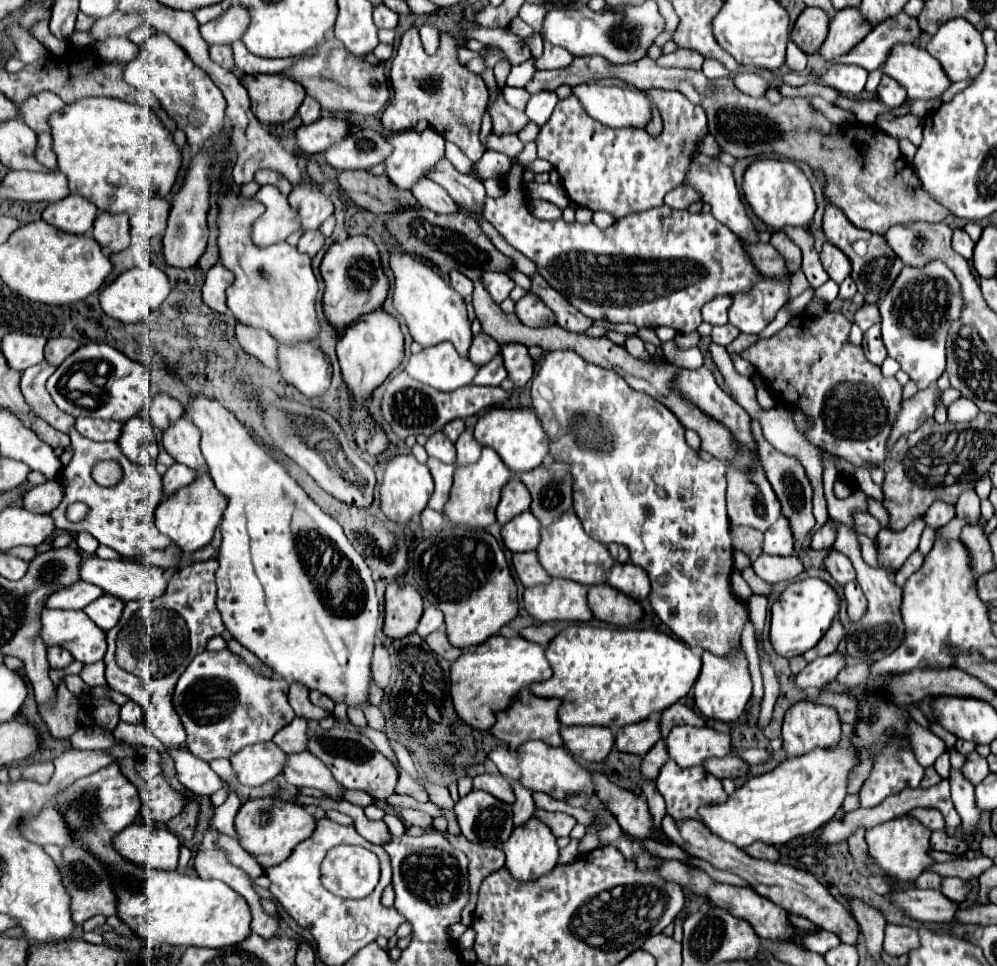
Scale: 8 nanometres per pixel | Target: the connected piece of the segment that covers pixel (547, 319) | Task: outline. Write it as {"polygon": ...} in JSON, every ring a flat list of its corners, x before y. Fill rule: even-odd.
{"polygon":[[531,293,515,303,515,315,527,327,547,327,555,323,555,315,551,313,551,309,547,309,547,305,543,305,543,301]]}

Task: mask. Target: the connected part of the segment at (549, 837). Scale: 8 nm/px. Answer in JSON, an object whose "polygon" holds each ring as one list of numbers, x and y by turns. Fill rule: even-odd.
{"polygon":[[529,819,525,825,515,827,505,847,505,867,517,881,535,881,549,875,559,859,557,839,541,821]]}

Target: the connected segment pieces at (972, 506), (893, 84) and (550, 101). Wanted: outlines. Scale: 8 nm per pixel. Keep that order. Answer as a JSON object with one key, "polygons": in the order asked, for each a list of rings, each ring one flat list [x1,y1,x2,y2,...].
{"polygons":[[[967,489,967,493,959,497,955,509,957,509,959,519,965,519,969,525,977,525,981,513,979,513,979,497,973,489]],[[883,77,881,83,879,83,879,89,877,89,877,99,887,109,895,109,907,99,907,93,903,93,903,87,897,81,891,81,889,77]],[[539,91,539,93,531,95,531,99,529,99,527,107,525,107,525,113,527,113,527,117,529,117,533,123,545,125,547,119,551,117,551,113,553,113,557,101,559,101,559,99,557,99,557,95,555,95,553,91,551,91,551,93]]]}

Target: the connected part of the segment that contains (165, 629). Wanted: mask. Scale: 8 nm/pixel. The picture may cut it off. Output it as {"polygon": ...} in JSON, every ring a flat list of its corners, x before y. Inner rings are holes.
{"polygon":[[215,559,181,567,169,579,165,595,153,601,155,619,151,625,137,621,131,607,125,607,119,623,107,631,107,653,103,659,107,685,143,707,143,723,167,747,179,749,185,745,183,725,179,725,179,717,175,717,175,709,171,709,175,681,193,657,205,649,207,641,225,629,217,609,217,567,219,563]]}

